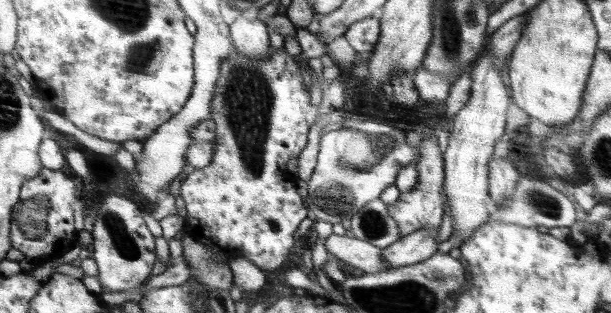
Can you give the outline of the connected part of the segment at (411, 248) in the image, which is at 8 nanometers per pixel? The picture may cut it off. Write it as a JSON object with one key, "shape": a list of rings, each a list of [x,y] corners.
{"shape":[[[416,230],[414,233],[408,234],[393,244],[382,248],[382,260],[386,262],[389,269],[409,266],[419,262],[426,261],[427,258],[433,257],[437,250],[437,240],[435,237],[438,235],[439,230]]]}

